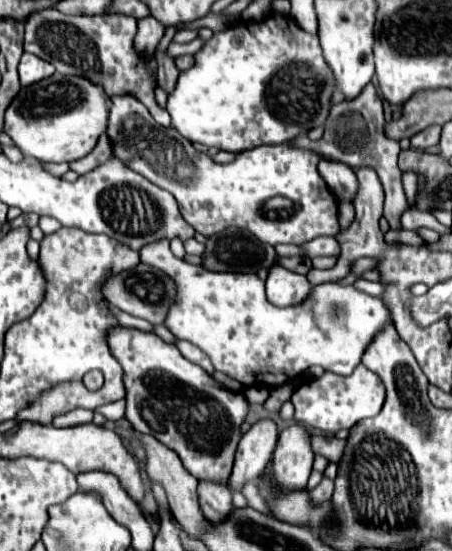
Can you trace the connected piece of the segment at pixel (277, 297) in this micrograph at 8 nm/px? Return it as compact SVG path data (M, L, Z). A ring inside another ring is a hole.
M272 266L266 278L266 296L274 306L298 306L310 294L314 286L306 276L286 270L284 266Z

